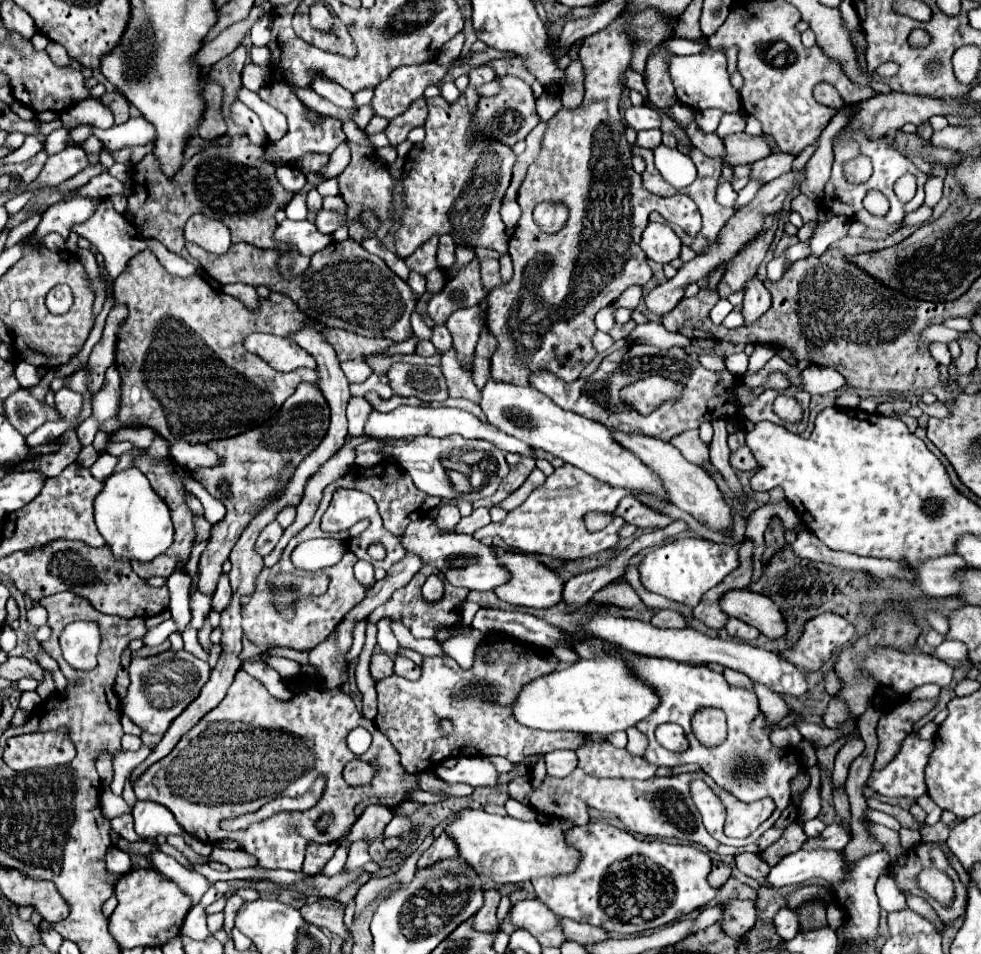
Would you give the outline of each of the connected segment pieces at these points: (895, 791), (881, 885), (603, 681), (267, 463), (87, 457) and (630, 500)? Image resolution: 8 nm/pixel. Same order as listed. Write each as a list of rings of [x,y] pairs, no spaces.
[[[915,734],[907,736],[897,756],[883,770],[871,772],[867,786],[877,790],[877,794],[891,798],[899,796],[919,798],[927,794],[923,770],[931,754],[931,748],[933,748],[931,740],[919,740]]]
[[[885,870],[877,880],[877,898],[881,902],[881,908],[885,908],[887,912],[897,912],[907,906],[903,892],[899,892],[897,888],[899,886],[891,876],[891,870]]]
[[[607,658],[607,660],[579,660],[577,664],[565,670],[555,670],[551,674],[535,678],[533,682],[521,688],[515,702],[511,704],[511,712],[519,724],[537,730],[573,730],[607,736],[611,732],[635,726],[639,720],[647,718],[649,712],[655,710],[655,704],[659,704],[659,698],[649,686],[637,680],[619,660]]]
[[[301,384],[293,396],[281,406],[281,410],[269,418],[265,424],[259,424],[239,436],[225,440],[211,440],[207,446],[219,454],[221,464],[209,468],[193,470],[193,478],[205,486],[205,490],[221,500],[227,508],[227,514],[221,522],[213,524],[211,536],[205,552],[199,558],[199,590],[203,594],[213,594],[215,584],[221,574],[221,566],[233,550],[235,542],[247,528],[247,524],[271,502],[275,500],[285,486],[291,482],[295,468],[305,456],[309,456],[317,444],[323,440],[329,428],[329,406],[321,390],[313,384]]]
[[[88,445],[80,450],[81,453],[78,454],[77,460],[83,466],[90,468],[98,459],[99,454],[94,449],[93,445]]]
[[[625,496],[619,502],[619,516],[623,516],[625,522],[635,524],[639,528],[663,528],[673,522],[671,516],[661,514],[643,502],[639,502],[635,496]]]

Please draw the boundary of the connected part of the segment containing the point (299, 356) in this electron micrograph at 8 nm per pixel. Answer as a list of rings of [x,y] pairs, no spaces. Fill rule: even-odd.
[[[249,334],[245,338],[245,348],[261,358],[265,358],[271,366],[279,368],[281,372],[291,372],[295,368],[317,368],[315,360],[311,360],[311,354],[299,348],[295,342],[273,336],[273,334]]]

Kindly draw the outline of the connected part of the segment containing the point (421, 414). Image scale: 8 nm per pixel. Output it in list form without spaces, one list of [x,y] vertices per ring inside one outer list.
[[[399,406],[393,412],[381,414],[373,410],[365,422],[365,432],[373,438],[385,438],[385,440],[395,440],[395,438],[415,438],[415,436],[451,436],[451,434],[461,434],[465,438],[477,438],[477,440],[487,440],[493,446],[497,446],[503,452],[517,452],[521,456],[535,456],[533,450],[527,444],[521,444],[519,440],[499,432],[495,426],[481,422],[477,416],[459,410],[459,408],[431,408],[431,406]]]

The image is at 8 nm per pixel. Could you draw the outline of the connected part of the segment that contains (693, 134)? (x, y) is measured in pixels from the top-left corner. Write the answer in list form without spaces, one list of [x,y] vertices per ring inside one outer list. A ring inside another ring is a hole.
[[[691,122],[685,132],[687,132],[687,136],[691,138],[693,146],[699,148],[705,156],[711,156],[711,158],[717,158],[717,156],[719,156],[719,158],[725,162],[725,156],[727,156],[725,144],[723,144],[723,140],[721,140],[717,134],[705,134],[705,132],[697,130],[697,128],[695,128],[695,122]]]

